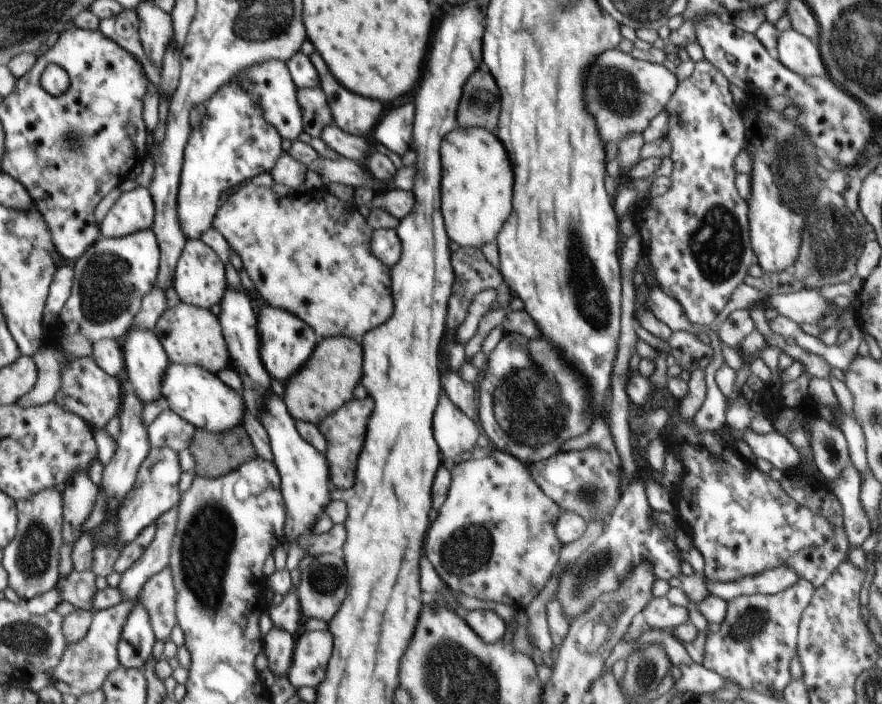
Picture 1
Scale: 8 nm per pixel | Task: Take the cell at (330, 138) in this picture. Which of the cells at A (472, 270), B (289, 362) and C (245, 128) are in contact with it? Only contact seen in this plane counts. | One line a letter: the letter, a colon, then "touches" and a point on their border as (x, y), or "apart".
A: apart
B: apart
C: apart

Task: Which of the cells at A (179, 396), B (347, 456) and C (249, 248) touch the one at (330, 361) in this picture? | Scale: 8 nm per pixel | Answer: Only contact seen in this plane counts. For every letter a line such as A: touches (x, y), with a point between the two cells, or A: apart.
A: apart
B: touches (334, 411)
C: touches (342, 336)

